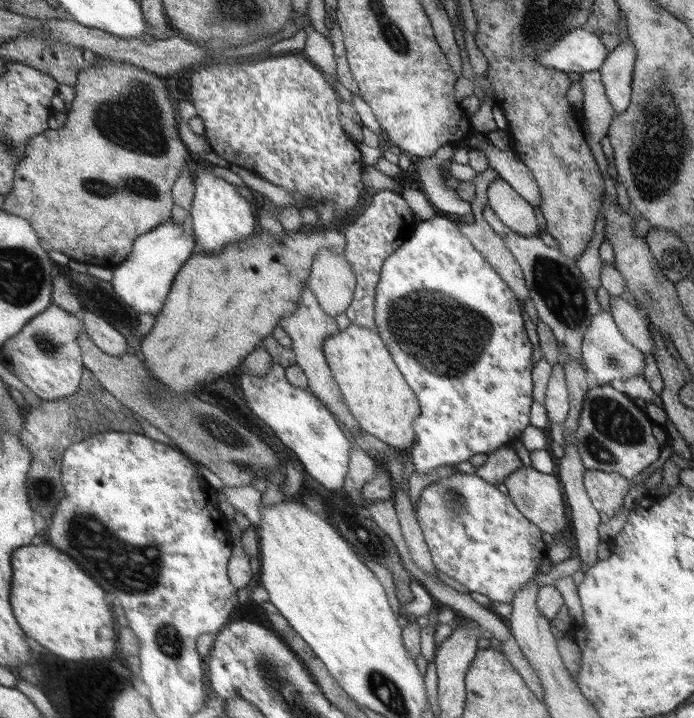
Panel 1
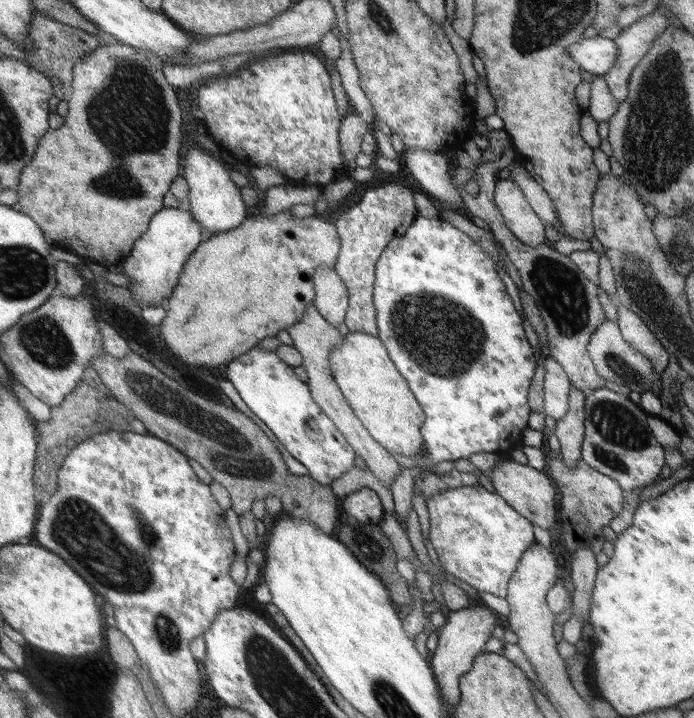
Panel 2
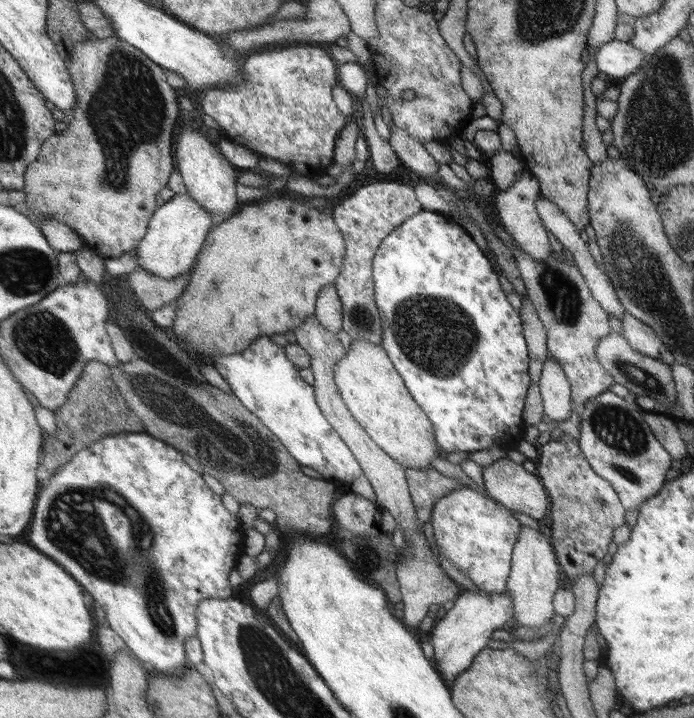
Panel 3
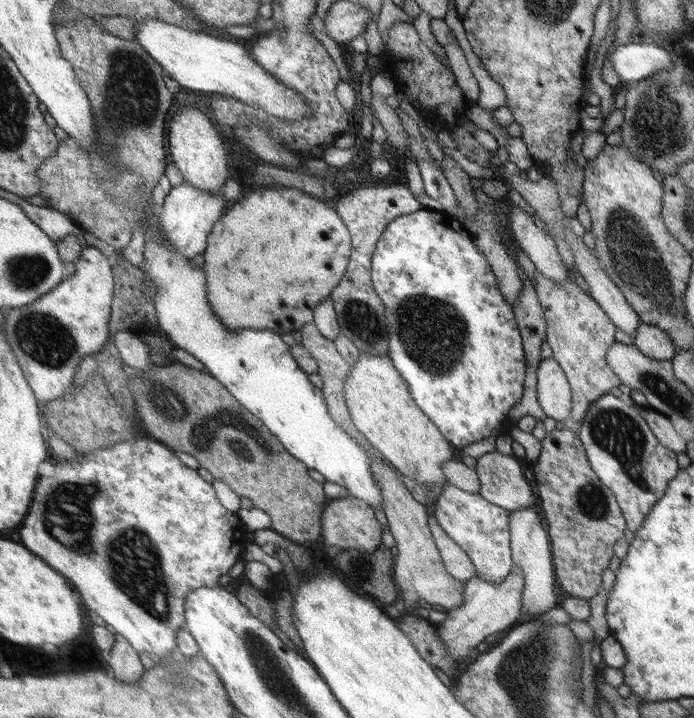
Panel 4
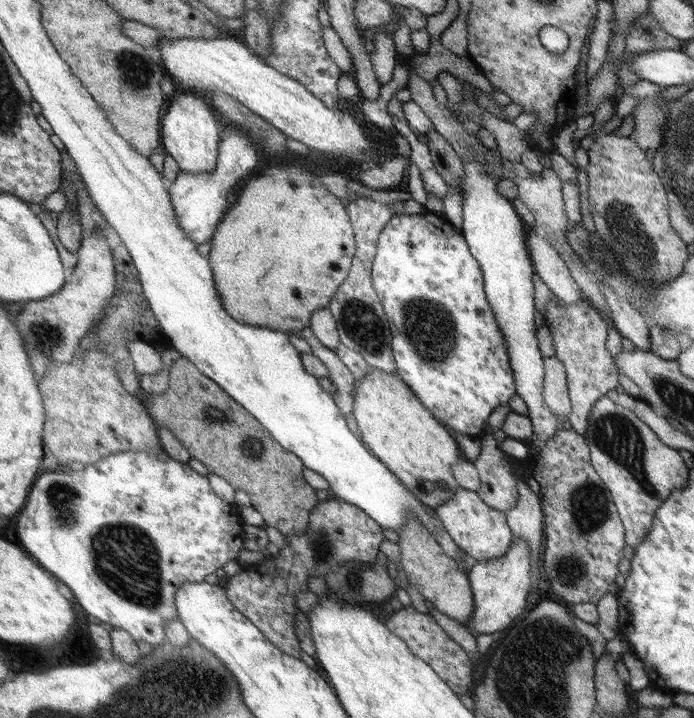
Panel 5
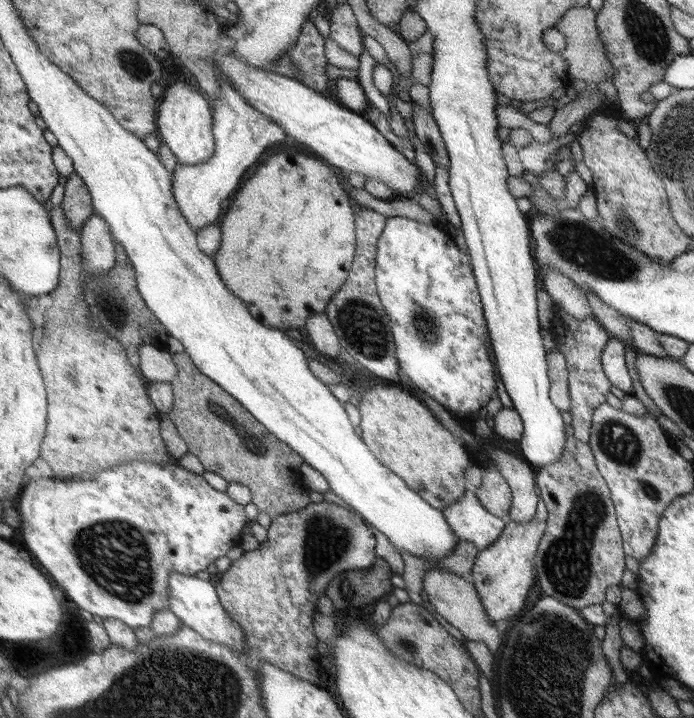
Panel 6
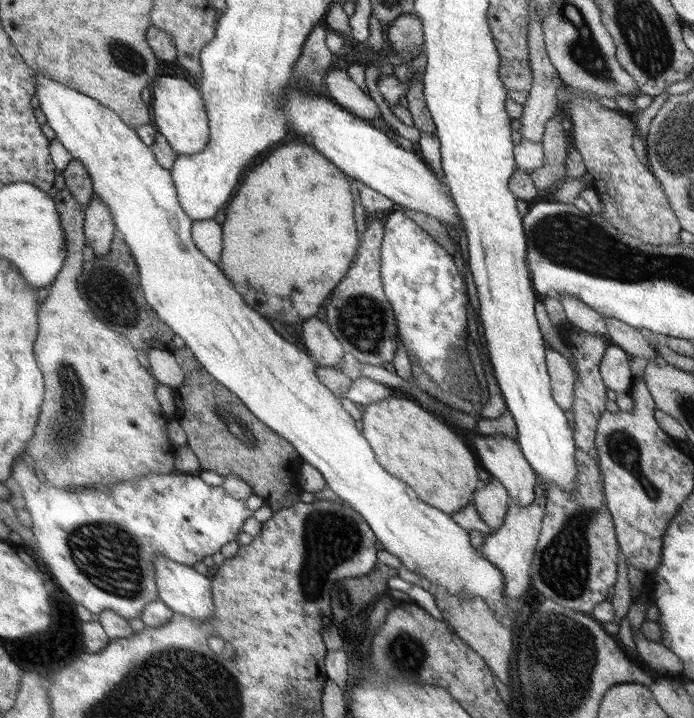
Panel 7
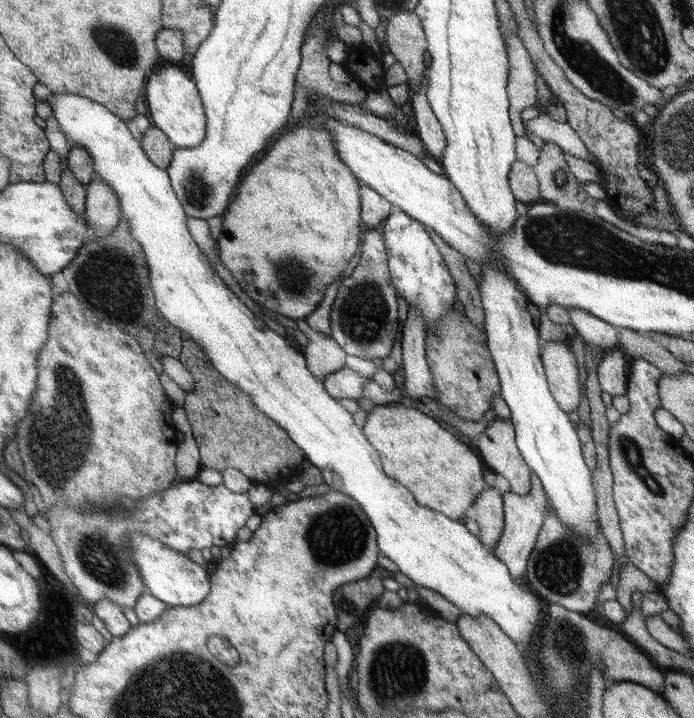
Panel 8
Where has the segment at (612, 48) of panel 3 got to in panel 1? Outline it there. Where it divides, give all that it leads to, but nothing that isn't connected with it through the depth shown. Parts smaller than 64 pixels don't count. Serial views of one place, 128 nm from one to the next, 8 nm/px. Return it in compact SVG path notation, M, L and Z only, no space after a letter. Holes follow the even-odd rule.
M574 28L549 50L536 54L536 59L543 66L581 74L599 70L608 54L608 50L591 30Z

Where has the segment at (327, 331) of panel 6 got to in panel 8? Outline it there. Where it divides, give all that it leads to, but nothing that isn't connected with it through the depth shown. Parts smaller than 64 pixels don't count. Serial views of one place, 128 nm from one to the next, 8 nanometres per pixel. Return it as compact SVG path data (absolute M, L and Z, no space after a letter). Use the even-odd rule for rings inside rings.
M297 319L295 326L307 337L307 345L302 347L307 367L319 382L344 367L346 352L331 336L315 332L303 319Z

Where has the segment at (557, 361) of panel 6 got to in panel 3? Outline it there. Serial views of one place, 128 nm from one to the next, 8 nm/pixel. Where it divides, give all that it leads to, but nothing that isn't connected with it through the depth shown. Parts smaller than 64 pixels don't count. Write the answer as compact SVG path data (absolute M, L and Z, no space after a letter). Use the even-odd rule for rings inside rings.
M547 360L543 363L539 376L538 389L541 395L543 412L551 418L551 423L567 420L574 407L569 398L569 385L566 374L556 361Z

